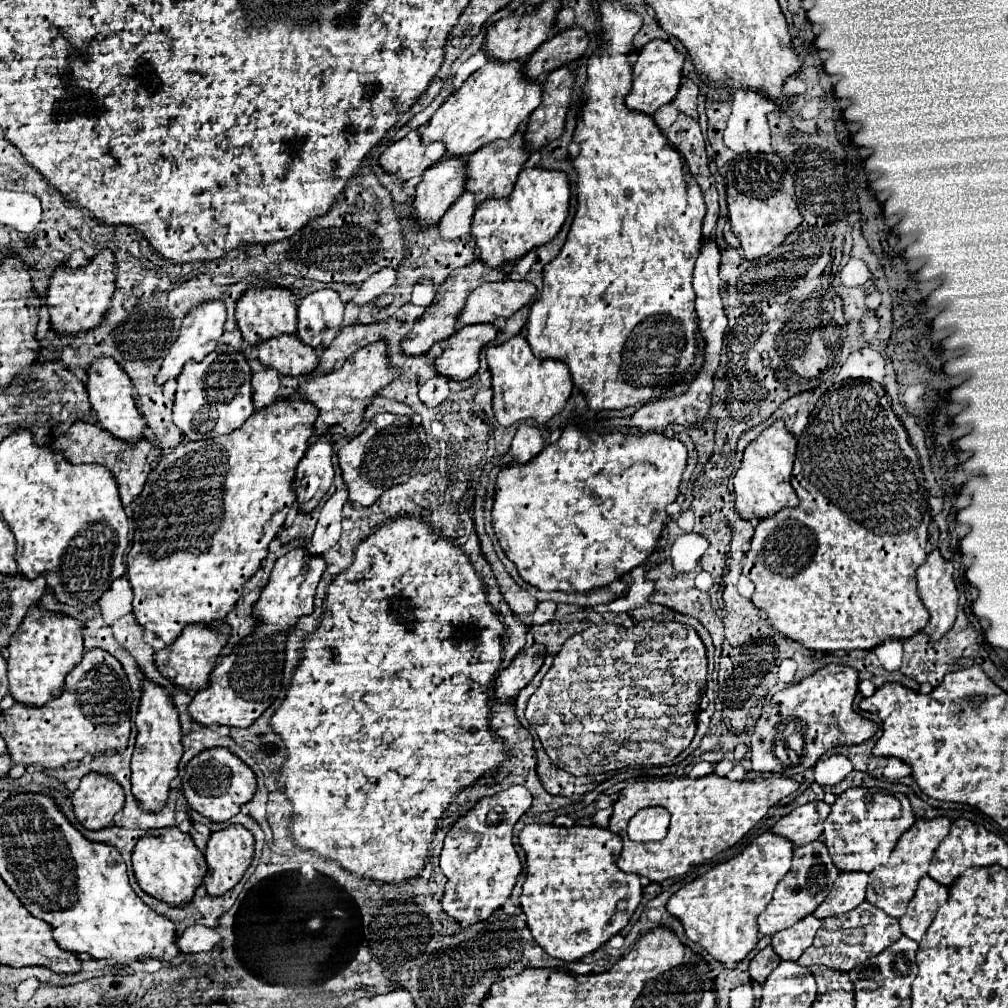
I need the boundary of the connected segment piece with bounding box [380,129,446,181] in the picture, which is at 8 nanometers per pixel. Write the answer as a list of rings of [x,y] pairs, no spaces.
[[[412,129],[404,139],[394,141],[380,157],[380,165],[396,173],[402,181],[408,181],[416,175],[422,175],[430,165],[440,161],[446,155],[442,141],[424,143],[416,129]]]

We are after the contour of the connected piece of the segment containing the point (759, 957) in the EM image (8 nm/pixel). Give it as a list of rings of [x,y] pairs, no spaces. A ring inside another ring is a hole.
[[[772,947],[760,949],[754,955],[754,959],[750,961],[750,977],[752,977],[752,981],[764,983],[766,977],[778,967],[778,963],[780,963],[780,957],[776,955],[776,951]]]

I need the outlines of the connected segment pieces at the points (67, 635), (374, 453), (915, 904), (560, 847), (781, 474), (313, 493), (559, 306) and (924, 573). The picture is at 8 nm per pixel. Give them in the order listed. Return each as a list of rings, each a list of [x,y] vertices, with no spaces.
[[[32,605],[18,631],[12,635],[8,653],[10,695],[26,705],[44,705],[60,695],[64,677],[82,659],[82,623],[68,615]]]
[[[380,413],[368,423],[368,427],[354,439],[350,439],[340,451],[338,461],[342,467],[342,477],[348,487],[350,503],[370,507],[388,487],[408,481],[416,475],[428,455],[426,431],[422,425],[412,423],[406,415]]]
[[[930,875],[918,881],[918,889],[908,903],[906,913],[900,917],[902,933],[914,941],[920,941],[930,927],[938,907],[948,899],[948,887],[936,883]]]
[[[530,823],[518,835],[520,847],[526,851],[526,881],[520,895],[520,907],[526,915],[526,925],[536,939],[536,943],[550,955],[562,961],[578,961],[588,953],[600,949],[610,937],[620,933],[636,907],[642,901],[642,885],[638,875],[628,875],[618,869],[616,861],[622,851],[622,837],[590,825],[574,825],[574,827],[558,827],[558,825],[542,825]]]
[[[776,419],[744,449],[742,463],[734,475],[736,509],[744,519],[768,517],[782,507],[796,507],[798,497],[790,485],[790,471],[796,453],[796,435],[790,433],[782,419]]]
[[[324,433],[312,443],[296,467],[294,489],[302,511],[312,511],[334,481],[332,435]]]
[[[604,1],[600,5],[600,13],[602,13],[602,25],[604,25],[604,45],[590,57],[588,81],[584,87],[586,101],[584,101],[582,115],[578,119],[578,127],[574,131],[570,149],[568,149],[570,159],[578,171],[578,187],[576,187],[578,207],[576,207],[574,223],[570,227],[570,233],[566,237],[562,251],[550,263],[544,265],[544,289],[542,289],[542,295],[538,297],[538,301],[534,301],[530,307],[530,315],[528,315],[528,323],[526,323],[526,339],[522,335],[516,335],[498,347],[486,349],[488,369],[492,373],[492,391],[494,391],[492,409],[494,409],[494,417],[504,427],[514,425],[514,423],[524,421],[524,419],[534,419],[536,423],[550,421],[556,413],[560,413],[564,409],[564,403],[568,401],[570,391],[572,391],[572,381],[584,393],[586,403],[592,411],[602,411],[602,409],[620,409],[622,411],[630,405],[638,405],[638,403],[644,405],[648,401],[662,399],[662,397],[674,393],[674,389],[688,379],[692,365],[696,361],[696,353],[698,353],[698,343],[696,343],[698,315],[694,309],[696,293],[692,291],[692,271],[694,271],[694,263],[696,263],[696,251],[700,251],[700,239],[702,239],[702,219],[706,213],[704,197],[702,197],[702,191],[700,191],[696,179],[690,175],[682,155],[662,135],[662,131],[656,127],[654,119],[646,113],[630,111],[624,105],[624,97],[626,97],[628,89],[632,89],[632,77],[630,77],[632,65],[628,63],[628,53],[632,51],[632,39],[642,25],[642,17],[638,13],[622,7],[620,3],[614,3],[614,1]]]
[[[934,549],[926,563],[916,571],[916,579],[920,599],[930,613],[930,621],[922,633],[932,641],[938,641],[950,631],[956,619],[958,591],[952,577],[952,563],[946,561],[938,549]]]

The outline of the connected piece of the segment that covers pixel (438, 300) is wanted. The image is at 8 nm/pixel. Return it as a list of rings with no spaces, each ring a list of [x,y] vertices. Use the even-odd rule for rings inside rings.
[[[476,259],[476,261],[472,261],[472,263],[466,265],[466,267],[454,269],[454,271],[448,275],[448,279],[438,287],[432,305],[430,305],[430,307],[426,309],[426,313],[424,313],[424,319],[420,319],[420,323],[416,323],[416,327],[402,339],[402,351],[408,353],[408,355],[414,355],[414,353],[420,355],[420,353],[430,351],[430,347],[432,347],[436,341],[454,335],[456,329],[458,329],[458,321],[460,321],[458,317],[460,317],[460,313],[462,313],[462,309],[464,309],[464,305],[466,305],[468,295],[470,295],[476,287],[480,287],[480,285],[484,285],[484,283],[508,279],[508,275],[510,275],[510,271],[514,269],[514,265],[516,265],[516,263],[504,263],[502,267],[488,267],[486,263],[482,263],[480,259]]]

